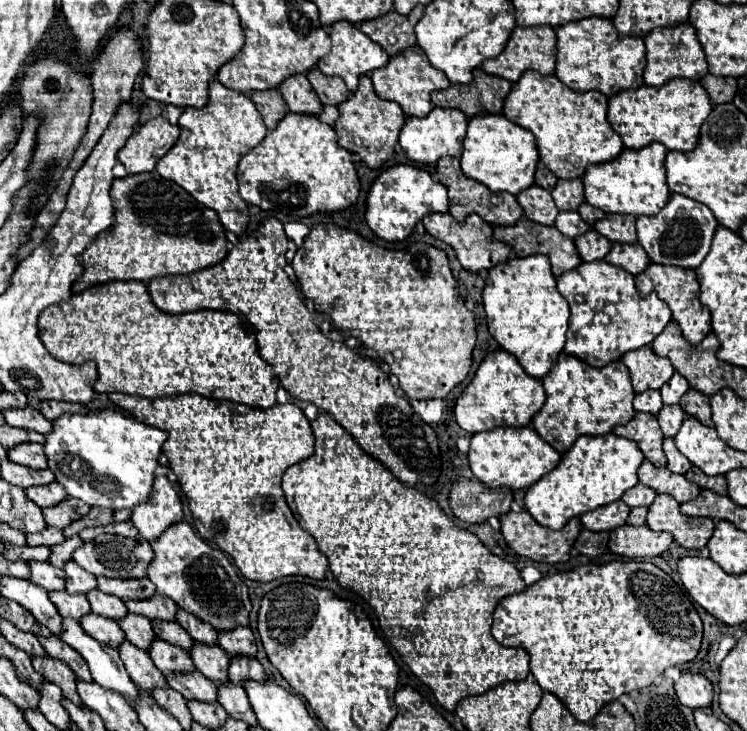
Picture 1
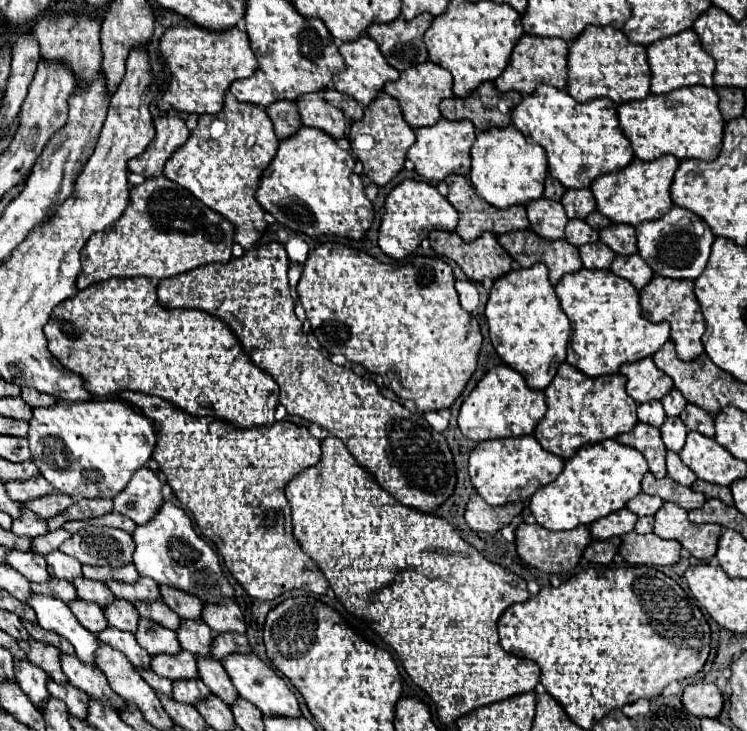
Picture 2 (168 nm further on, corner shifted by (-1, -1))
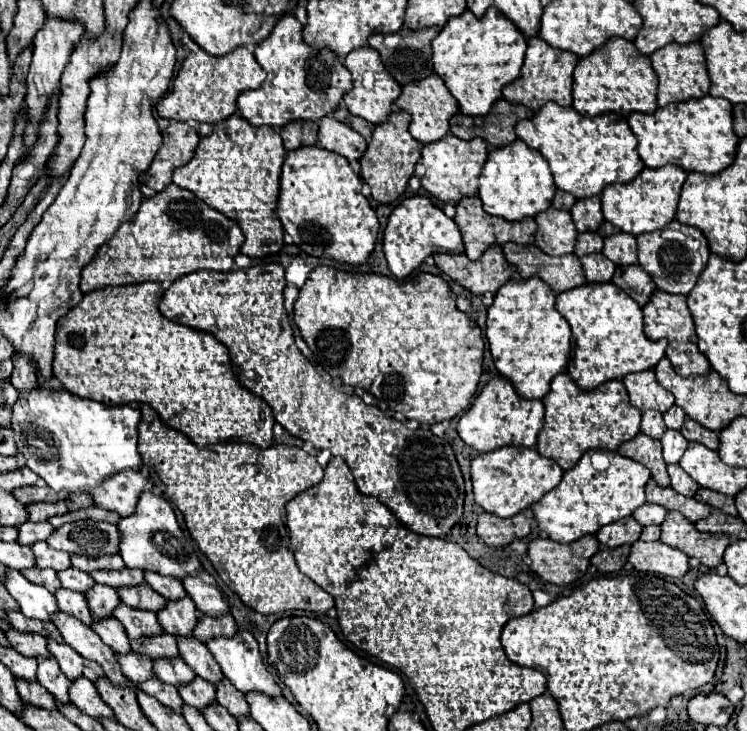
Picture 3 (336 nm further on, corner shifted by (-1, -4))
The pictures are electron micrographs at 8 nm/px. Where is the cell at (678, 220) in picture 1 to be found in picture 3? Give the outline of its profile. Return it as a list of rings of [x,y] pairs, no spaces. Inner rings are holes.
[[[672,222],[664,230],[646,232],[646,234],[640,234],[636,238],[638,240],[638,264],[654,280],[654,284],[658,286],[658,290],[672,292],[672,294],[688,294],[694,288],[696,280],[698,280],[698,272],[694,270],[694,252],[688,250],[678,240],[666,238],[666,230],[676,230],[680,226],[682,224]]]

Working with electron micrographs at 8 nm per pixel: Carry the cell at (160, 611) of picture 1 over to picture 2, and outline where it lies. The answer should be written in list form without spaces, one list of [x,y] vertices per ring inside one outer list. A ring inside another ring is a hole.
[[[140,577],[136,583],[120,583],[120,581],[110,581],[106,583],[110,587],[110,591],[116,597],[128,599],[130,603],[134,601],[156,601],[162,599],[160,591],[158,591],[158,583],[150,581],[148,577]]]

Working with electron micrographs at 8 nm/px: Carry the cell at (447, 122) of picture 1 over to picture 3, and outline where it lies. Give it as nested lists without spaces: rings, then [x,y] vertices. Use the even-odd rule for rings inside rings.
[[[446,134],[442,140],[424,144],[422,156],[416,164],[414,176],[420,178],[422,188],[442,202],[456,204],[462,196],[476,196],[478,192],[478,174],[486,162],[488,146],[484,140],[458,140],[452,134]]]

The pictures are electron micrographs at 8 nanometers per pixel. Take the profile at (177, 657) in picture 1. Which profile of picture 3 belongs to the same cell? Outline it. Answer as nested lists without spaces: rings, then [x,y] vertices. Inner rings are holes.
[[[120,604],[114,610],[114,618],[122,622],[130,640],[152,638],[152,636],[162,636],[164,634],[160,624],[158,624],[156,614],[146,612],[146,610],[136,610],[136,608],[130,608],[126,604]]]

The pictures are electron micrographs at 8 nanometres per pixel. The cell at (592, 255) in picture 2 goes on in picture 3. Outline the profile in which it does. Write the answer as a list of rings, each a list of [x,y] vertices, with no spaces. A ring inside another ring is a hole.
[[[594,252],[594,254],[586,254],[580,258],[582,268],[584,268],[584,276],[588,278],[588,282],[608,282],[616,270],[616,266],[612,264],[612,260],[608,260],[604,254]]]

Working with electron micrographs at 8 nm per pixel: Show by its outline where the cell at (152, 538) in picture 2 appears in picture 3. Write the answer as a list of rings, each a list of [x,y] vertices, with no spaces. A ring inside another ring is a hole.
[[[150,490],[142,492],[136,512],[118,522],[118,530],[122,532],[120,556],[128,568],[140,568],[144,572],[156,572],[178,580],[204,572],[194,542],[182,532],[172,504],[162,496],[154,496]]]

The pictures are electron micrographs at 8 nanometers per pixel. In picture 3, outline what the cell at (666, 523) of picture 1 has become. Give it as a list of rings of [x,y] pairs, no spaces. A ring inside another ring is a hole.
[[[674,510],[668,512],[660,528],[662,528],[660,542],[680,548],[684,554],[698,558],[708,568],[722,564],[722,554],[730,544],[730,538],[726,534],[698,532],[690,520],[686,520],[680,512]]]

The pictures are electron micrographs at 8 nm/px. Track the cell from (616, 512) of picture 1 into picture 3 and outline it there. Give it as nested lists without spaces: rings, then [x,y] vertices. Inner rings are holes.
[[[628,516],[626,520],[616,520],[614,524],[600,528],[596,538],[600,540],[600,544],[604,544],[608,548],[616,548],[622,544],[636,542],[640,532],[642,532],[642,526],[632,516]]]

